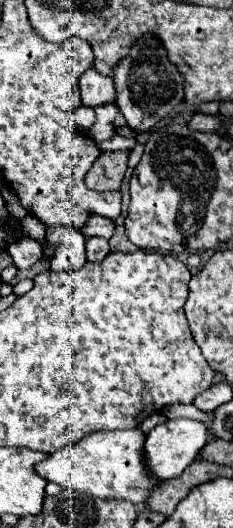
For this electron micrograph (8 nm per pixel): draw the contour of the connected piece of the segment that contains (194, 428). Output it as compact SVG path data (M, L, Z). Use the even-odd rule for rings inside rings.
M167 420L165 424L155 426L145 440L145 458L149 464L149 470L159 478L159 480L171 480L179 476L189 464L195 462L195 458L201 454L203 446L207 444L207 430L203 424L197 420Z

